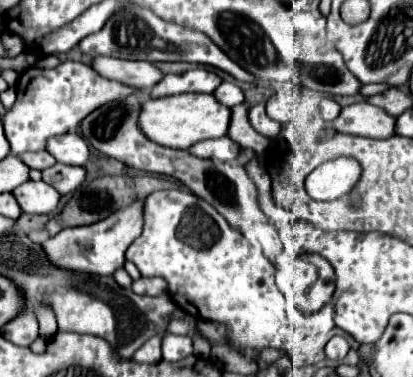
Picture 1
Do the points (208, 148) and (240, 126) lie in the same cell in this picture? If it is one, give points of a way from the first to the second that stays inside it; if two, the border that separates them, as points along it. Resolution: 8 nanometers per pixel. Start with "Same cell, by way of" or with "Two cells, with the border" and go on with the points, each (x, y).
Two cells, with the border (227, 135), (229, 135), (237, 144), (239, 144), (239, 146), (242, 149)

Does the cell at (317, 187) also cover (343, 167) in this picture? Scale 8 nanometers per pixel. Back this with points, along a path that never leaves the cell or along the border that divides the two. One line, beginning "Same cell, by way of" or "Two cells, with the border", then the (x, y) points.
Same cell, by way of (329, 174)

